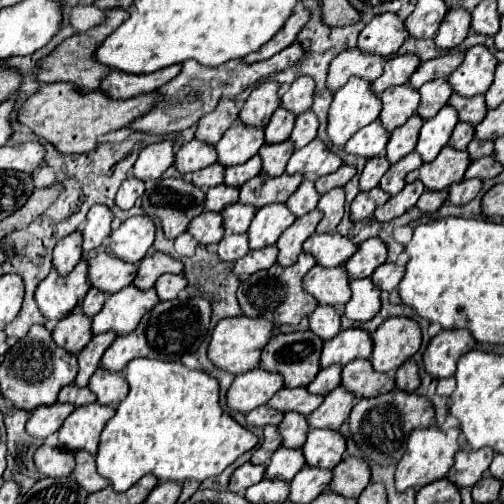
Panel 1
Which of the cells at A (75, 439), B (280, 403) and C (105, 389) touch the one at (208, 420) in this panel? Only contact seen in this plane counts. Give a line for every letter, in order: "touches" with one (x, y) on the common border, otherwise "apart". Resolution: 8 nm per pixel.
A: touches (102, 429)
B: apart
C: touches (128, 388)

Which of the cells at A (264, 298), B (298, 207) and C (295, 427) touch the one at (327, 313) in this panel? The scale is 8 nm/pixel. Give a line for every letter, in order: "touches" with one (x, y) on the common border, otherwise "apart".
A: touches (313, 310)
B: apart
C: apart

